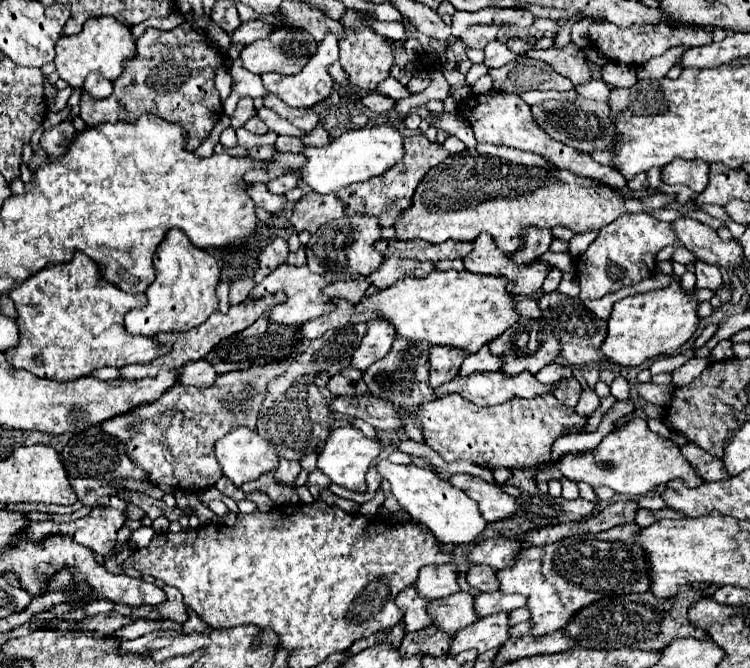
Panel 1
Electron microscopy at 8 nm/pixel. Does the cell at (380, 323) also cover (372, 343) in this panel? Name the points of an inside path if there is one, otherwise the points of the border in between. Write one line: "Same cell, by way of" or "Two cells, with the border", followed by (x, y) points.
Same cell, by way of (376, 333)

